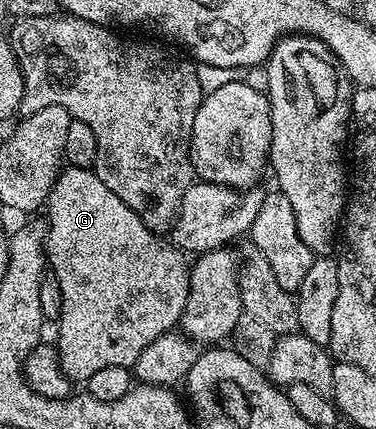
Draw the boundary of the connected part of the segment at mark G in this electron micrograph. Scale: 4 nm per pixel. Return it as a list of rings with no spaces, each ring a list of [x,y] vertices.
[[[76,165],[64,168],[48,193],[45,202],[46,211],[49,227],[47,226],[45,231],[45,255],[48,259],[48,266],[61,287],[61,299],[63,300],[57,318],[57,324],[59,324],[57,348],[61,371],[72,383],[85,383],[89,379],[89,375],[101,371],[101,367],[134,366],[136,359],[141,355],[141,351],[145,351],[145,347],[149,347],[149,343],[153,343],[153,339],[172,332],[179,325],[189,295],[191,270],[188,258],[164,238],[163,242],[159,238],[162,236],[156,230],[150,229],[137,215],[137,211],[133,211],[133,207],[125,207],[125,202],[118,195],[113,195],[113,191],[109,191],[109,187],[105,187],[105,183],[101,183],[101,179],[96,175],[94,168],[82,169]]]

